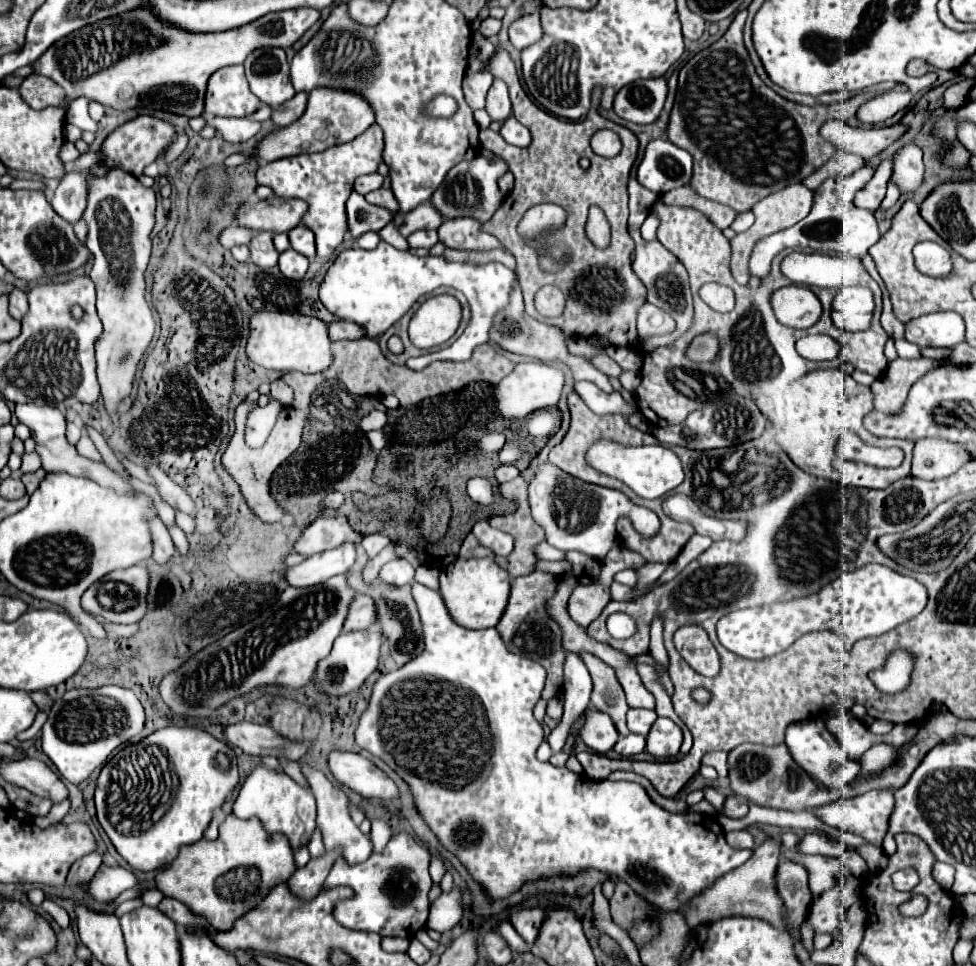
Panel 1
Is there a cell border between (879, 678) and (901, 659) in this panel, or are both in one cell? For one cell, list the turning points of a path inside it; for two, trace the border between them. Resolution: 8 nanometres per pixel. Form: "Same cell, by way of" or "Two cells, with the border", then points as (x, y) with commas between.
Same cell, by way of (892, 673)

